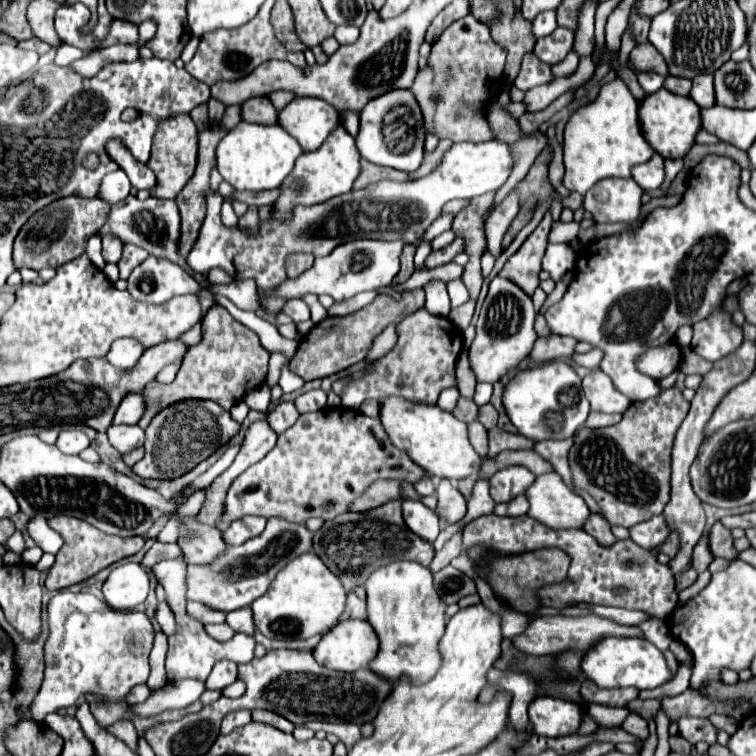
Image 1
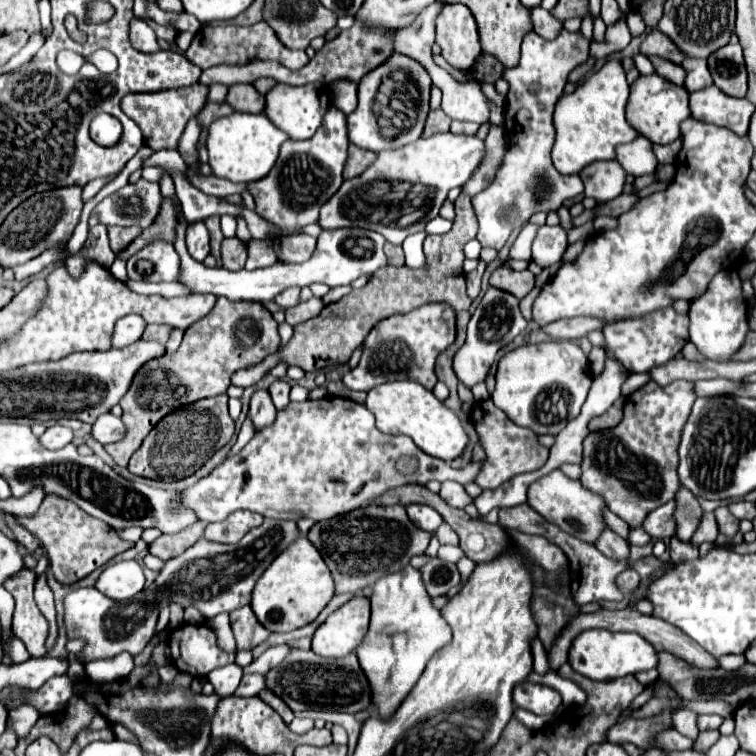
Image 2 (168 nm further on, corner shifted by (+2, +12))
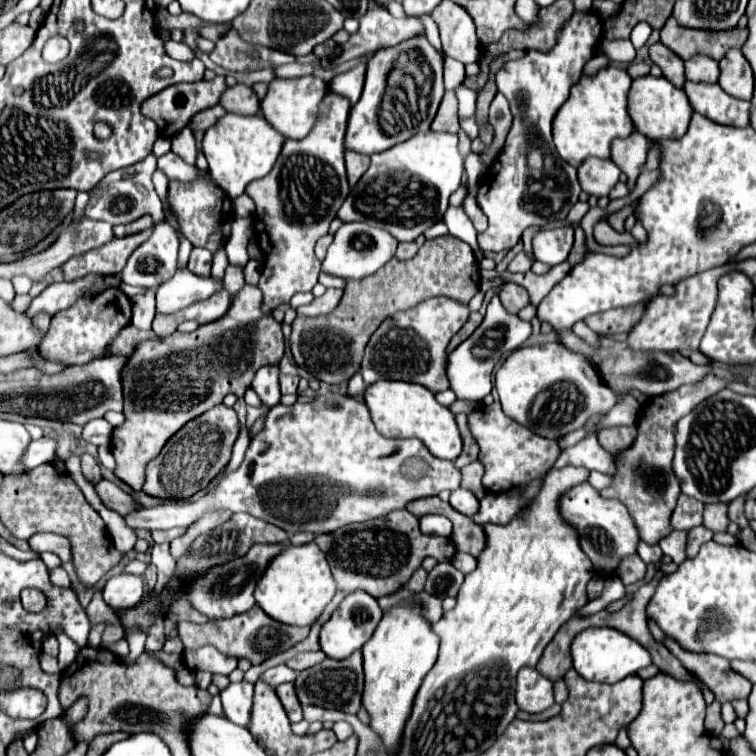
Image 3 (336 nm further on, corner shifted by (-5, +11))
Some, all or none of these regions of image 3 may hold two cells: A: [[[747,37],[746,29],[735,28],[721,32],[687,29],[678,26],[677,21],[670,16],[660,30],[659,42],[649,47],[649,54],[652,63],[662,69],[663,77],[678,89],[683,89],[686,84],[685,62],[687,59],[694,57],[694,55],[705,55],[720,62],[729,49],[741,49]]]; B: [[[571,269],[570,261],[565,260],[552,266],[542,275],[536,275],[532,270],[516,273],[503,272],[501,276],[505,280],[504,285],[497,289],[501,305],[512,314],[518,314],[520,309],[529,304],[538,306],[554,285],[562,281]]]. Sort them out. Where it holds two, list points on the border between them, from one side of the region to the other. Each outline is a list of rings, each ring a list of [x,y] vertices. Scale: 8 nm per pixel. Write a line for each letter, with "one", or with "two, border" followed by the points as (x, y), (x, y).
A: two, border (659, 42), (670, 48), (684, 62)
B: two, border (505, 282), (513, 281), (521, 284), (526, 289), (531, 303)

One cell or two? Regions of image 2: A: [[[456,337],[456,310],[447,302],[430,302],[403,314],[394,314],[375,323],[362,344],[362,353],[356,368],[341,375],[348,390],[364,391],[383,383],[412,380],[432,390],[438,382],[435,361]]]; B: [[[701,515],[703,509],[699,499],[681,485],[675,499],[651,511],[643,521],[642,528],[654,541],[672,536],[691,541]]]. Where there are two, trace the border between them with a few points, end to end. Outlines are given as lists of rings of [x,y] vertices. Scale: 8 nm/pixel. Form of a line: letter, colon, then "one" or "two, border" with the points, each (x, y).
A: one
B: two, border (675, 499), (674, 517), (676, 535)

